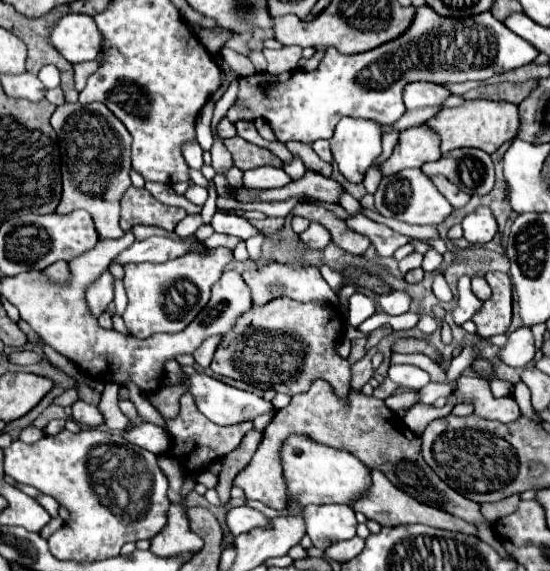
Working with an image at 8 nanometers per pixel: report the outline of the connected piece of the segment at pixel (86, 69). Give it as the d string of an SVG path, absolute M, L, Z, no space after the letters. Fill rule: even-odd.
M100 52L96 60L92 60L92 62L86 62L86 64L76 64L76 66L74 66L76 90L82 90L82 88L86 86L86 82L88 82L88 76L92 76L92 74L94 74L94 72L96 72L96 70L102 66L102 62L104 62L104 54Z

